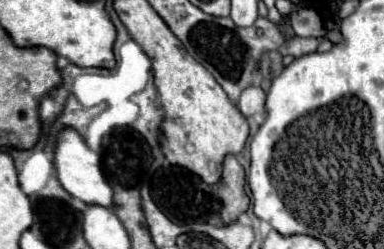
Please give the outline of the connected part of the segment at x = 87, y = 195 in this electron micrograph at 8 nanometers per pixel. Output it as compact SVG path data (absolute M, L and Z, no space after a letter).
M69 126L61 128L55 138L55 168L57 168L57 180L71 196L83 200L85 204L99 204L105 208L113 206L113 190L103 178L99 156L85 144L79 132Z

